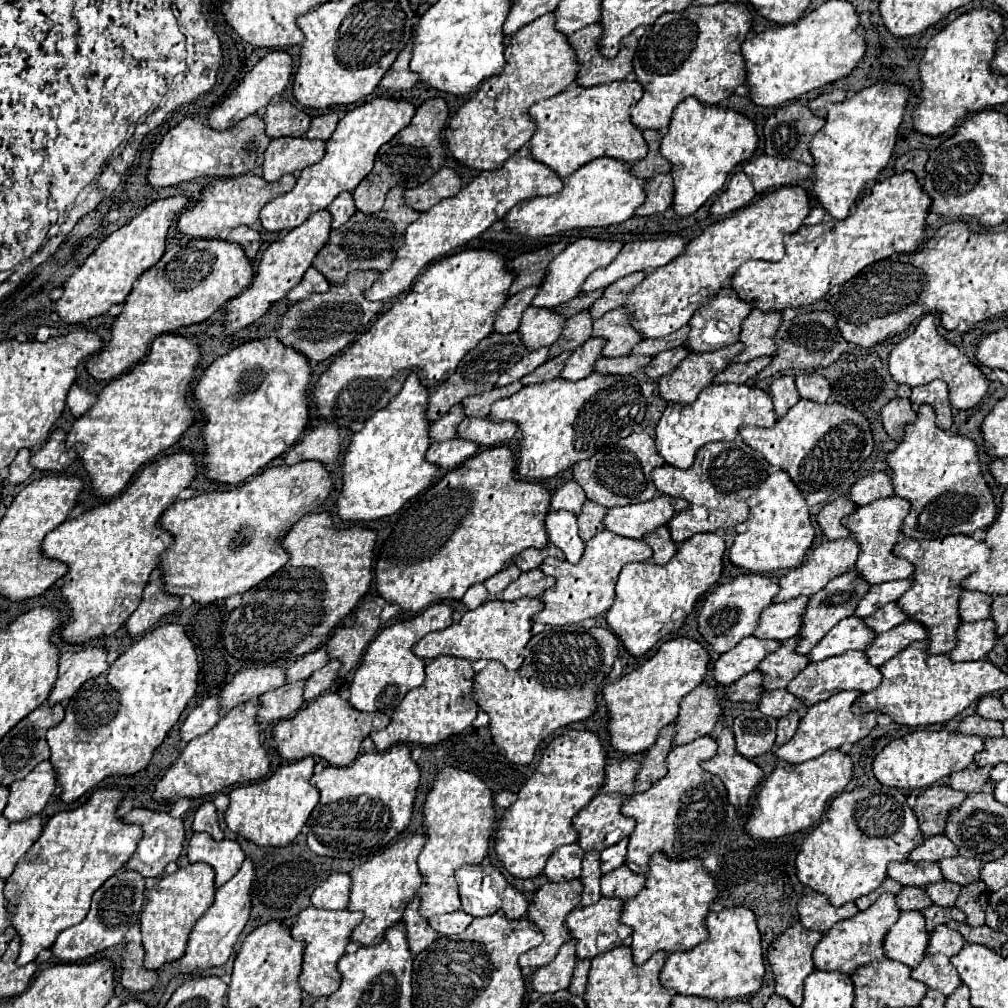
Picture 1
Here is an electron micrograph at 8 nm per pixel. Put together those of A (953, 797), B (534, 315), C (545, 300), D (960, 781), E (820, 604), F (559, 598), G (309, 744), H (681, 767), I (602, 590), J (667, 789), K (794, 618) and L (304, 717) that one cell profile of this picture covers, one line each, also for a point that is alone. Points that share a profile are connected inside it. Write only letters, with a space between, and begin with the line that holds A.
A
B
C
D
E
F I
G L
H J
K

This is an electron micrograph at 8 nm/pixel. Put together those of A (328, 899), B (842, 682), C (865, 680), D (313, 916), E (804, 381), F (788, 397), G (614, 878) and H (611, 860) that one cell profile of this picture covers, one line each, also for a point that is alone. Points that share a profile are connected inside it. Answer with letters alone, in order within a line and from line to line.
A
B C
D
E
F
G
H

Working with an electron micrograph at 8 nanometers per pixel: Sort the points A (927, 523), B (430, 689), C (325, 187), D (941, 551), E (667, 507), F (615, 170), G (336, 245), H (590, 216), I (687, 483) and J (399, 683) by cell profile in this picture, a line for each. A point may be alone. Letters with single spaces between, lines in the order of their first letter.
A
B
C
D
E
F H
G
I
J

